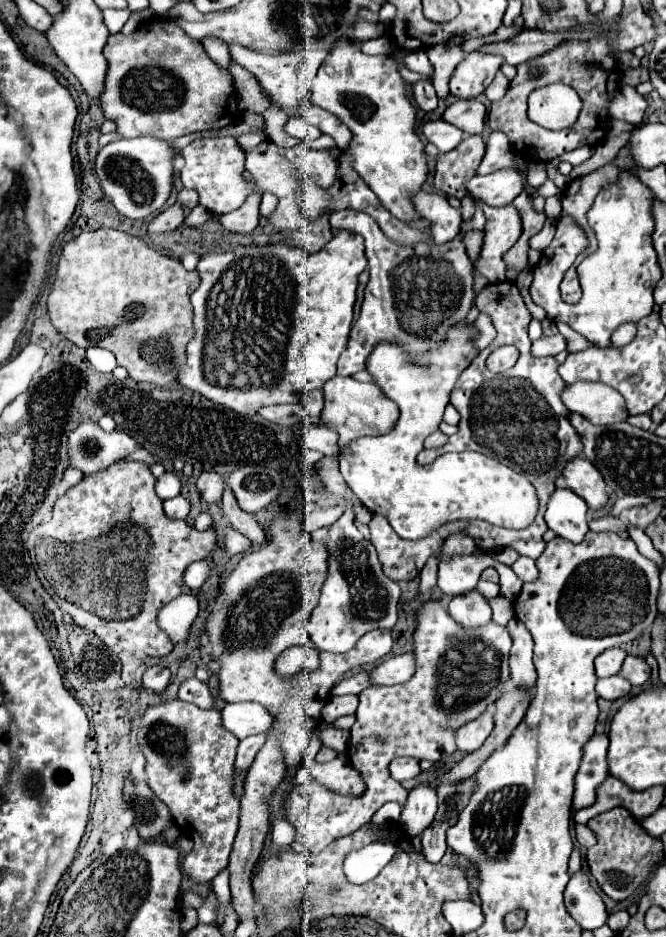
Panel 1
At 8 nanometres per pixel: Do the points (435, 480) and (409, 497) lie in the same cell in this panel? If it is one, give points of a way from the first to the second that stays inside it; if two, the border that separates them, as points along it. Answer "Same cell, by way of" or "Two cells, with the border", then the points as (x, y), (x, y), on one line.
Same cell, by way of (427, 498)

